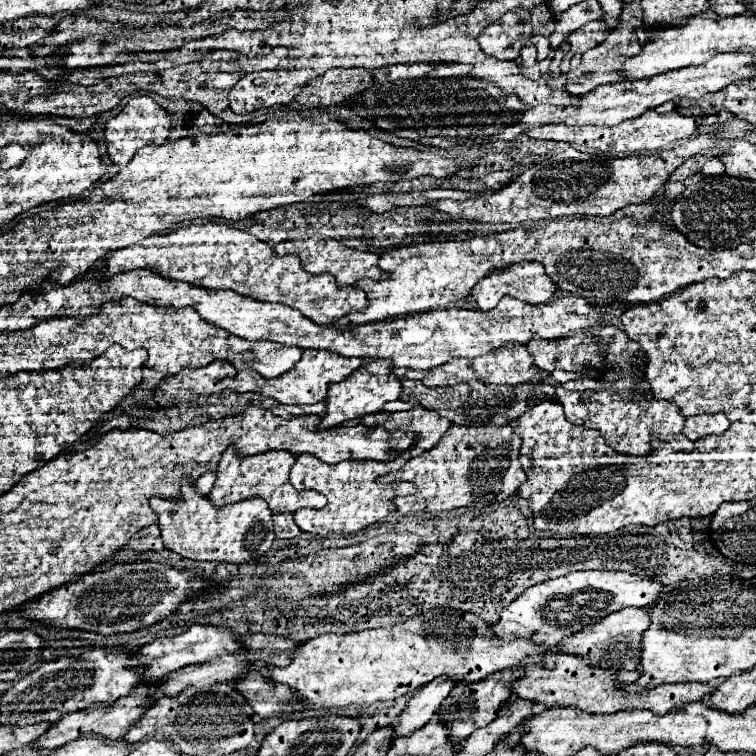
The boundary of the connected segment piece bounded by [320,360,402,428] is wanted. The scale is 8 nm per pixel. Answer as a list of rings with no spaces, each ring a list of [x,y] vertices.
[[[378,360],[378,362],[368,362],[364,368],[356,370],[352,376],[348,376],[346,380],[332,384],[328,390],[328,398],[326,398],[326,408],[328,414],[322,418],[320,428],[332,428],[332,426],[340,426],[344,422],[362,418],[366,414],[376,414],[384,408],[386,402],[398,400],[402,394],[402,384],[400,378],[392,372],[392,364],[388,364],[388,360]]]

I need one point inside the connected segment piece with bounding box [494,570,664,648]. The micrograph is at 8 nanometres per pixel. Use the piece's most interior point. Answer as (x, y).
(545, 613)

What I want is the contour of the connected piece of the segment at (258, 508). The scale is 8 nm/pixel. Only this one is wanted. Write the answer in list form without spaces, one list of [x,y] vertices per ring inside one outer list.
[[[182,478],[180,502],[162,500],[156,496],[150,500],[150,508],[158,516],[164,548],[188,560],[246,564],[252,560],[260,560],[274,542],[272,512],[268,510],[268,504],[264,500],[250,498],[238,504],[216,508],[208,498],[196,492],[194,484],[190,484],[188,478]]]

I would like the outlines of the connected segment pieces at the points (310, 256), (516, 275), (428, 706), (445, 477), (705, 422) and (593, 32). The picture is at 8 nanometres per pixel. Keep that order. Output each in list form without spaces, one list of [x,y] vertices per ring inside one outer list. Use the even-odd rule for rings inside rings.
[[[286,240],[274,246],[274,252],[284,254],[296,254],[302,262],[302,268],[310,274],[332,274],[336,278],[336,284],[340,286],[352,286],[360,278],[372,278],[372,280],[384,280],[386,274],[378,268],[378,256],[374,252],[360,252],[346,248],[338,240]]]
[[[536,262],[512,264],[506,270],[492,272],[472,290],[480,310],[492,310],[504,296],[512,296],[528,304],[542,304],[554,294],[554,282],[544,272],[544,266]]]
[[[440,676],[430,684],[426,684],[424,688],[420,688],[416,696],[408,702],[408,706],[402,710],[398,724],[394,728],[396,736],[406,736],[408,732],[422,728],[432,718],[432,714],[438,712],[438,708],[448,698],[454,686],[456,680],[448,680],[448,676]]]
[[[450,426],[432,450],[410,458],[400,470],[384,474],[378,480],[382,484],[400,480],[416,484],[416,494],[392,500],[400,514],[454,510],[462,506],[480,510],[492,502],[492,494],[496,494],[496,500],[504,500],[526,480],[518,460],[520,444],[520,436],[510,426]]]
[[[700,414],[700,416],[686,418],[684,436],[694,442],[694,440],[710,436],[710,434],[722,434],[722,432],[726,432],[728,426],[730,426],[730,422],[724,414]]]
[[[602,20],[588,22],[588,24],[582,26],[580,30],[572,32],[572,34],[568,36],[568,42],[570,42],[572,48],[570,48],[570,52],[564,56],[564,60],[562,60],[562,64],[560,64],[562,74],[566,74],[566,72],[570,70],[570,60],[572,60],[572,56],[582,54],[582,52],[586,52],[586,50],[602,44],[602,42],[608,38],[608,34],[610,34],[610,32],[606,30],[606,26],[604,26]]]

